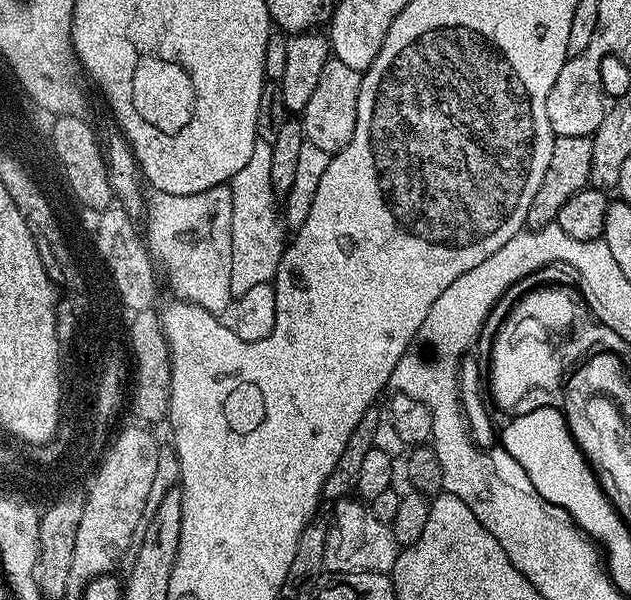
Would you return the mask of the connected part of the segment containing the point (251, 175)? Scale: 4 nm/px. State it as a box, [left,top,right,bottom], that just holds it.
[228,141,286,299]

